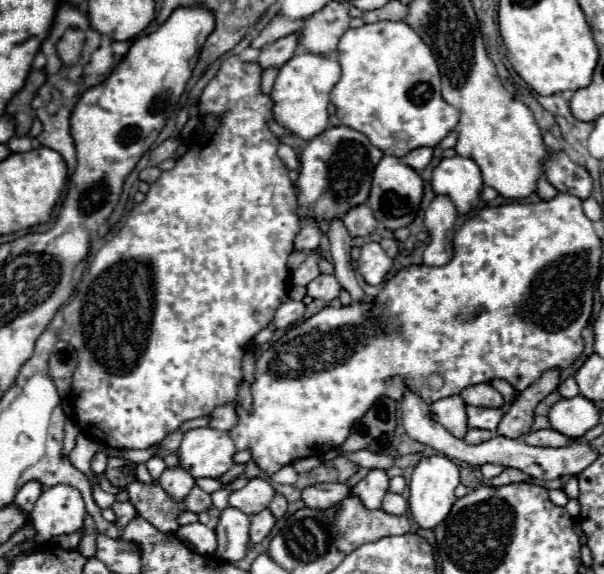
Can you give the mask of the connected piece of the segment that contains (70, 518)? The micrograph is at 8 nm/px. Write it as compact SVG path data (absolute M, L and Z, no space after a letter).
M49 487L41 493L31 511L31 525L35 529L35 537L29 541L43 543L59 535L75 533L83 527L85 515L87 511L83 497L75 487Z

